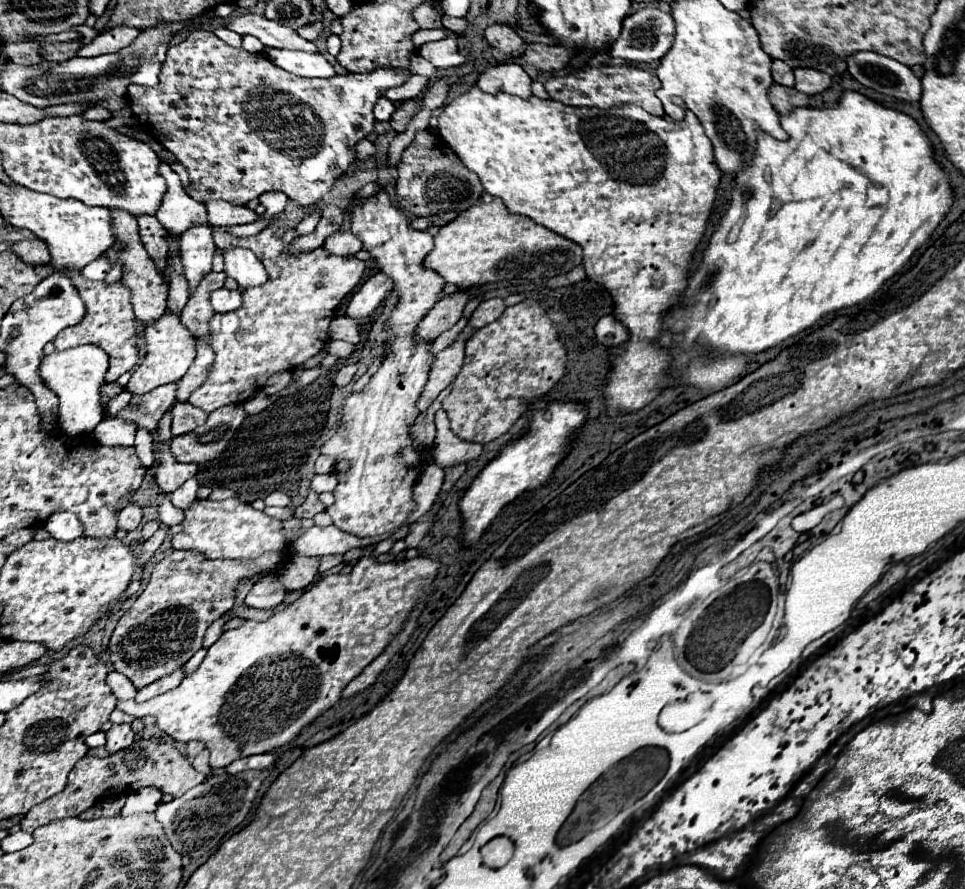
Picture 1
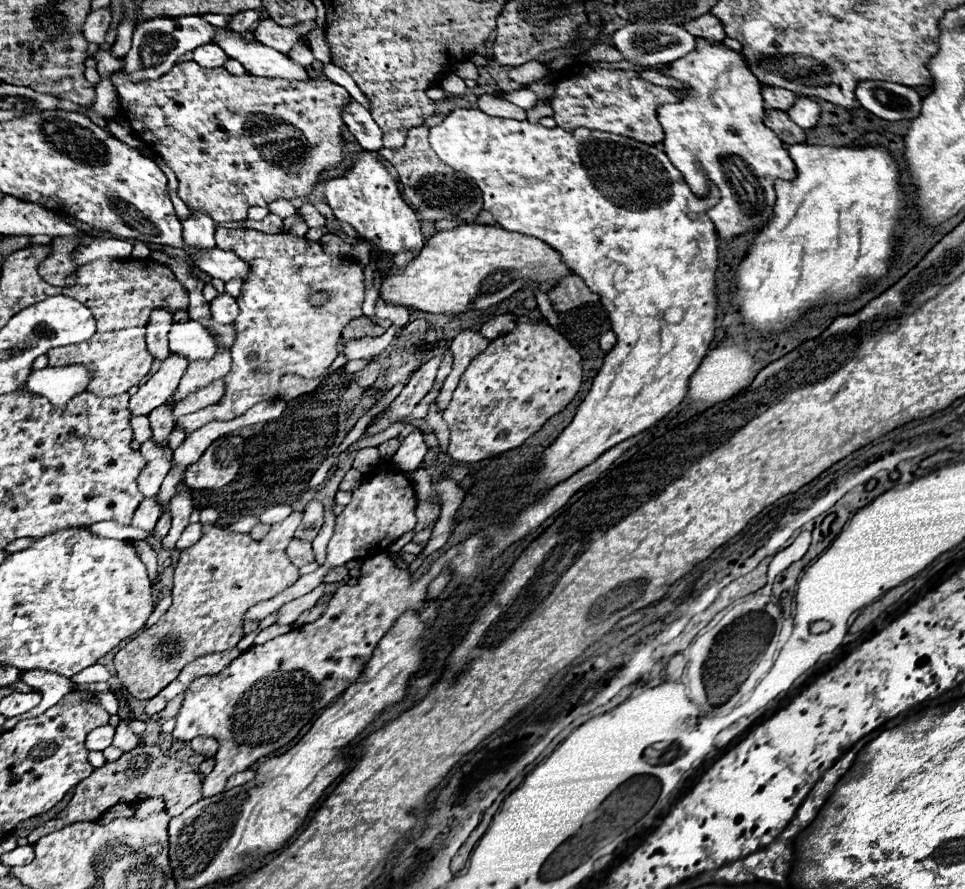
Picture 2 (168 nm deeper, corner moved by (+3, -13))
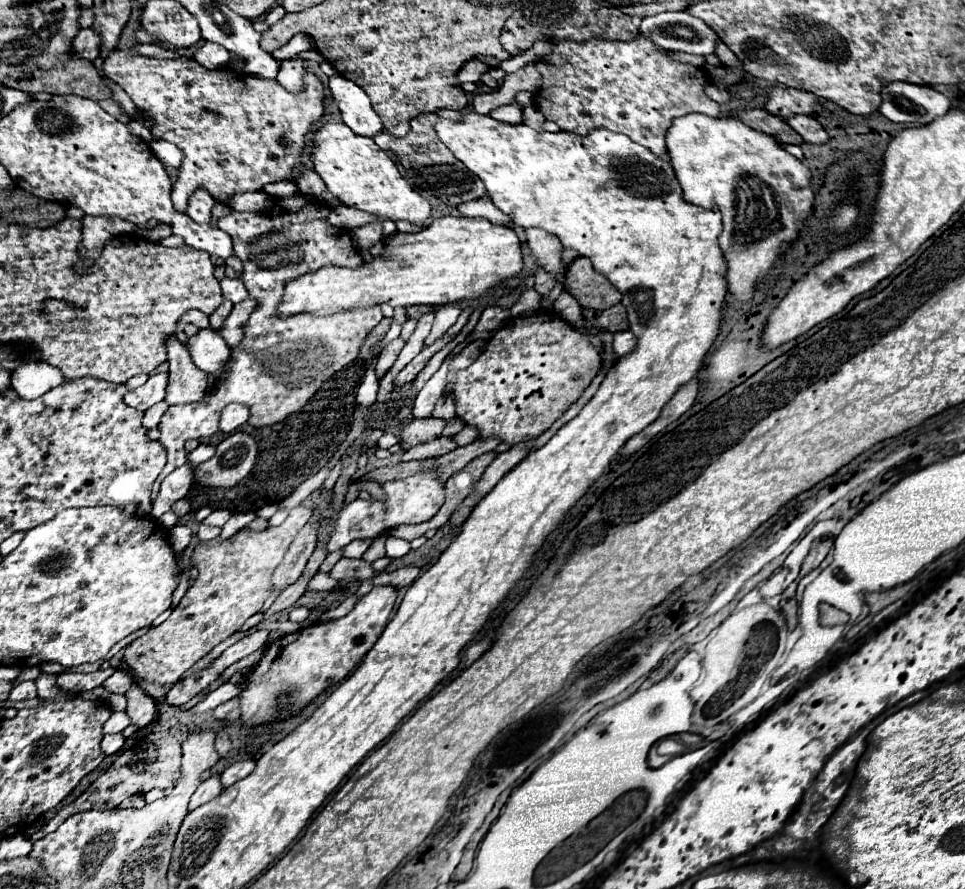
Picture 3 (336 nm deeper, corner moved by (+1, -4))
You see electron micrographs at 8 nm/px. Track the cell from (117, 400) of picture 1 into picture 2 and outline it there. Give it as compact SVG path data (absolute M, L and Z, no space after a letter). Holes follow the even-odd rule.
M135 416L131 418L131 428L133 428L133 438L137 442L145 442L151 438L151 426L147 416Z

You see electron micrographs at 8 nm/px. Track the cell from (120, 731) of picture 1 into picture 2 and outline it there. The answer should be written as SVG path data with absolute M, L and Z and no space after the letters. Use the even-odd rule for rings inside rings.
M121 720L121 724L117 726L113 746L121 748L123 752L129 752L129 750L133 750L137 746L137 742L139 742L139 736L129 728L129 720Z

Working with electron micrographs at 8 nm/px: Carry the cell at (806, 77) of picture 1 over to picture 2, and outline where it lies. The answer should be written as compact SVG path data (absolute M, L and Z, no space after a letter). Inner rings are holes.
M801 96L801 98L797 100L797 104L795 104L787 114L789 114L789 118L791 118L799 128L809 130L809 128L813 128L813 126L817 124L817 120L819 120L819 106L817 106L813 100Z

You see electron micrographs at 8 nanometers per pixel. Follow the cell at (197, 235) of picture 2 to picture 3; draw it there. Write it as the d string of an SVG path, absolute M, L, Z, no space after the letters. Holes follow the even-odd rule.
M199 189L195 191L191 197L189 197L189 207L187 207L187 215L195 221L195 223L211 223L211 209L213 209L215 201L213 197L205 191L205 189Z

